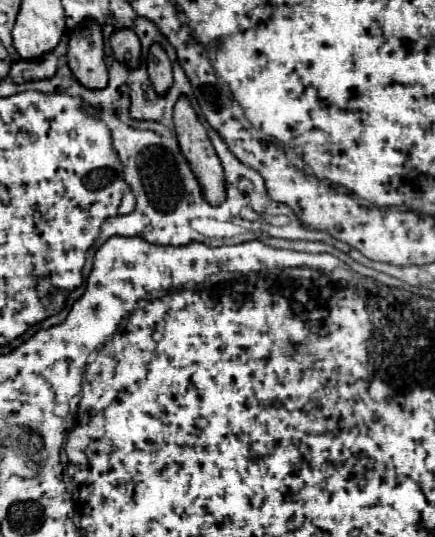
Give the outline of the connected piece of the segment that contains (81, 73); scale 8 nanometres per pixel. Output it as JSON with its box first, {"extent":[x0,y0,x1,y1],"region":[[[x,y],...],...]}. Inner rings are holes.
{"extent":[66,22,108,88],"region":[[[84,22],[72,30],[66,62],[80,84],[88,88],[104,88],[108,84],[102,28],[98,22]]]}

